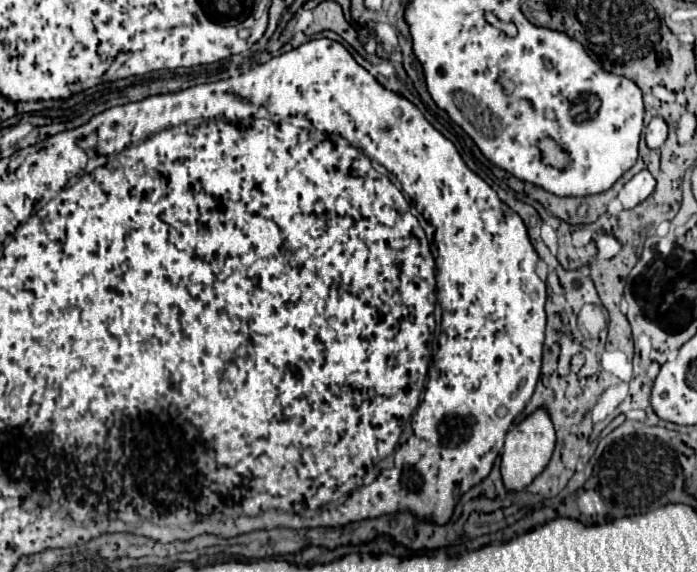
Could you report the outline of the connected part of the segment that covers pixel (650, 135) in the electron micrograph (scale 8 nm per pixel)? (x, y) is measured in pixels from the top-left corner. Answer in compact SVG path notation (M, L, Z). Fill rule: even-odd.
M653 118L649 122L649 126L645 128L645 142L647 142L647 146L649 148L661 148L665 138L667 138L667 132L669 132L669 128L667 128L665 120L663 118Z

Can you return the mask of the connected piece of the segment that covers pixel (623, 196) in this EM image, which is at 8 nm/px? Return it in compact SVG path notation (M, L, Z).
M641 170L621 188L617 198L621 200L623 208L635 208L639 202L643 202L647 196L651 196L653 190L655 190L655 178L647 170Z

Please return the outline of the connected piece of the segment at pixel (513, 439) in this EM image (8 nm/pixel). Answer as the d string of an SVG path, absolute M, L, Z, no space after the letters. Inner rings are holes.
M539 408L531 416L527 416L523 422L512 425L505 438L505 446L501 452L501 476L503 484L511 492L521 492L525 490L535 476L543 472L543 468L549 464L549 458L555 448L555 430L553 422L549 420L549 414Z

